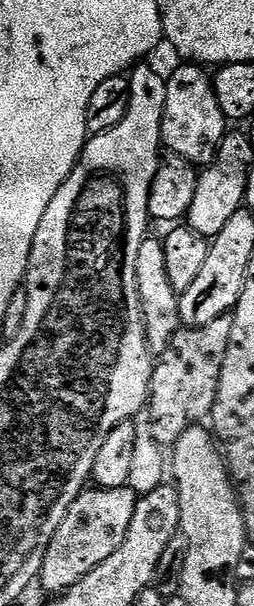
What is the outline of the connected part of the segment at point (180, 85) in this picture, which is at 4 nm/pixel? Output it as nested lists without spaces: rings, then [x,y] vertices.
[[[181,64],[177,71],[166,77],[167,104],[163,104],[163,120],[161,121],[161,141],[164,149],[171,154],[183,156],[183,160],[191,160],[195,164],[208,164],[217,156],[217,150],[227,133],[227,119],[217,99],[210,71],[201,64]]]

